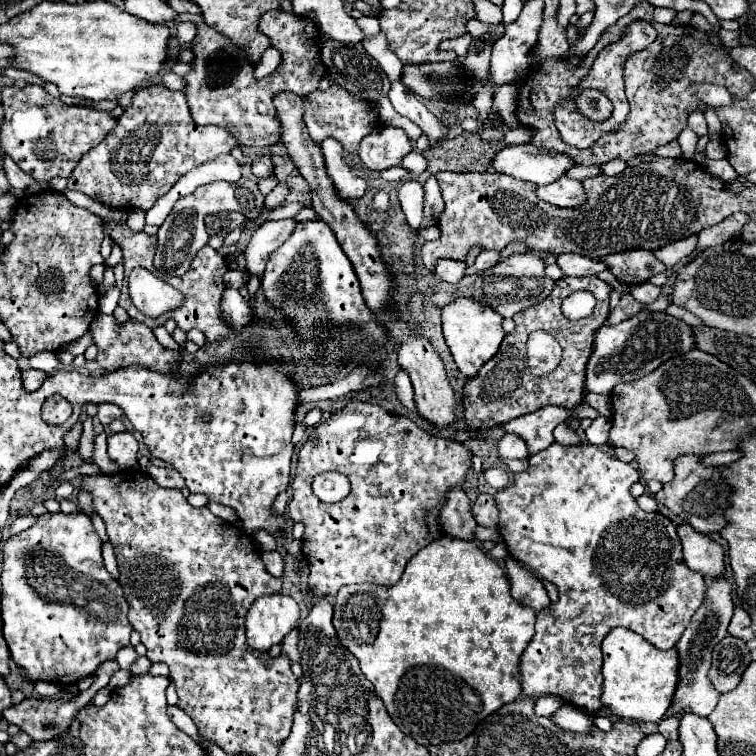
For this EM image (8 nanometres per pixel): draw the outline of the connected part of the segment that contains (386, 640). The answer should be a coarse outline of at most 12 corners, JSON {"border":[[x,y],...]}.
{"border":[[473,541],[333,625],[393,723],[429,747],[521,695],[535,613]]}

